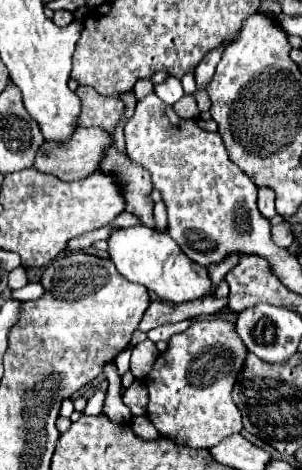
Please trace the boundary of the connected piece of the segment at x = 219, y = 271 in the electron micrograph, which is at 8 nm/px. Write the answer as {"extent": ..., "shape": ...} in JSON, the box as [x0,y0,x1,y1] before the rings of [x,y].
{"extent":[207,255,239,287],"shape":[[[237,255],[237,257],[227,257],[227,261],[223,261],[223,263],[219,263],[219,265],[213,265],[213,267],[207,267],[209,273],[211,273],[211,281],[215,281],[215,287],[219,285],[219,281],[225,279],[227,271],[229,271],[231,267],[235,267],[237,259],[239,259],[239,255]]]}

